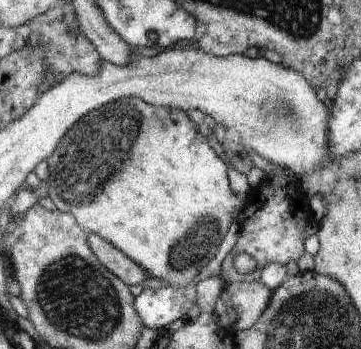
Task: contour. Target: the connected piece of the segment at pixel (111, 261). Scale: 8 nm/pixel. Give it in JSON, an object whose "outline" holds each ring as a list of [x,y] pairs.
{"outline":[[[86,232],[86,235],[87,243],[91,251],[95,253],[95,257],[99,259],[99,263],[129,287],[141,285],[151,278],[137,263],[133,263],[127,255],[123,255],[109,241],[93,233]]]}

